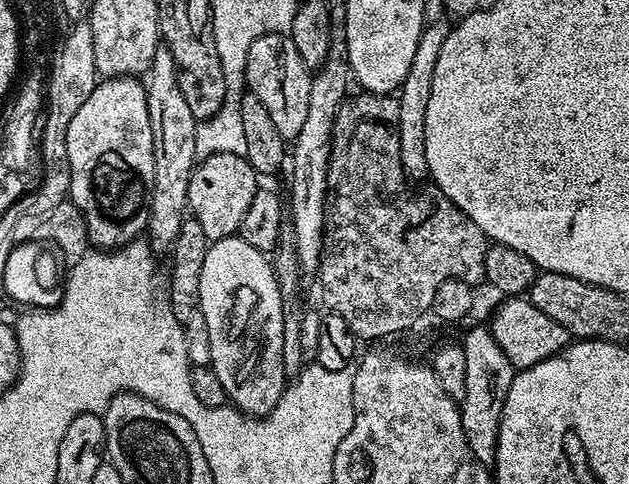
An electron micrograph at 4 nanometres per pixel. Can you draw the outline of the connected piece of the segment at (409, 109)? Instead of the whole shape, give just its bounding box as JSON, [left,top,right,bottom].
[397,20,452,180]

